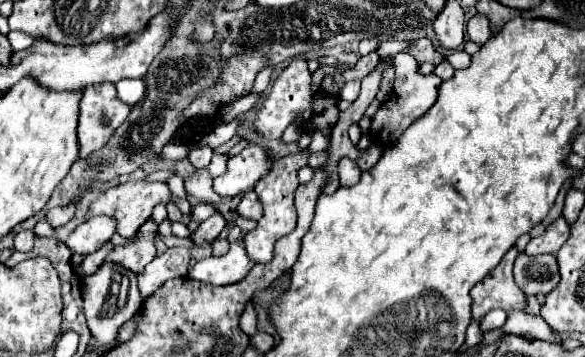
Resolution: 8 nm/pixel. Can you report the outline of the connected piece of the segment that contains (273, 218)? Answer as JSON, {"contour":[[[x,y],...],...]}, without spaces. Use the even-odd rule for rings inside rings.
{"contour":[[[299,151],[295,155],[287,155],[287,157],[281,157],[275,161],[271,173],[267,177],[263,177],[257,185],[255,185],[255,193],[263,205],[263,217],[257,221],[257,227],[249,233],[245,233],[245,249],[249,253],[249,257],[257,263],[267,263],[273,259],[273,249],[275,249],[275,243],[291,233],[295,229],[295,223],[297,223],[297,211],[295,211],[295,205],[293,205],[293,195],[299,187],[299,169],[307,165],[307,159],[309,159],[309,151]]]}

